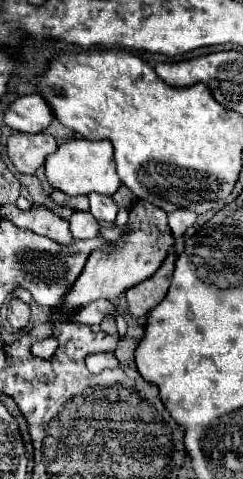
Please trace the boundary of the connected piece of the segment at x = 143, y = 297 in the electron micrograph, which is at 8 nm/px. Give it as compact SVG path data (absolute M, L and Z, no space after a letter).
M169 253L167 259L163 261L163 265L157 269L157 273L153 277L149 277L147 281L131 287L125 291L127 303L129 303L129 311L137 317L147 315L157 303L163 301L163 297L169 291L171 285L171 273L173 273L173 265L175 265L175 255Z

